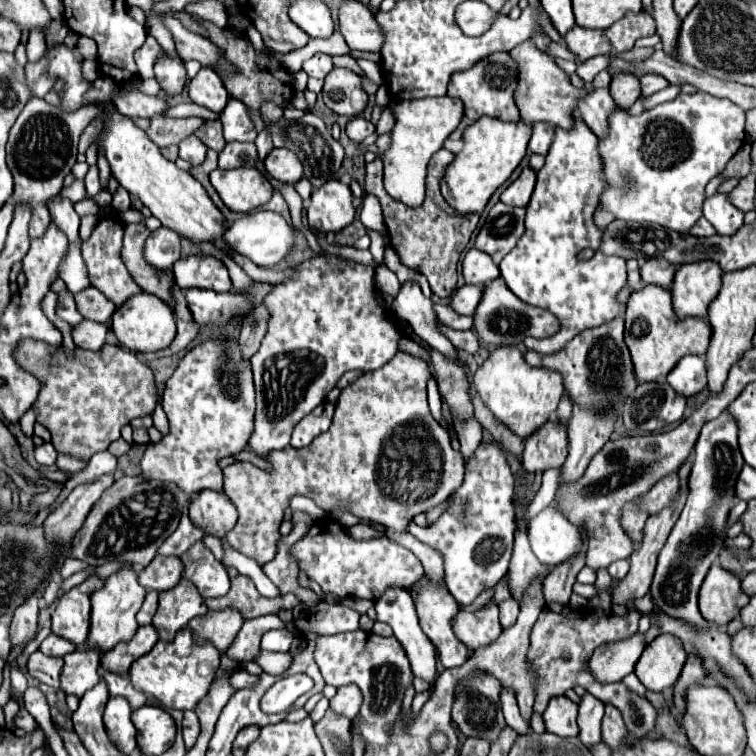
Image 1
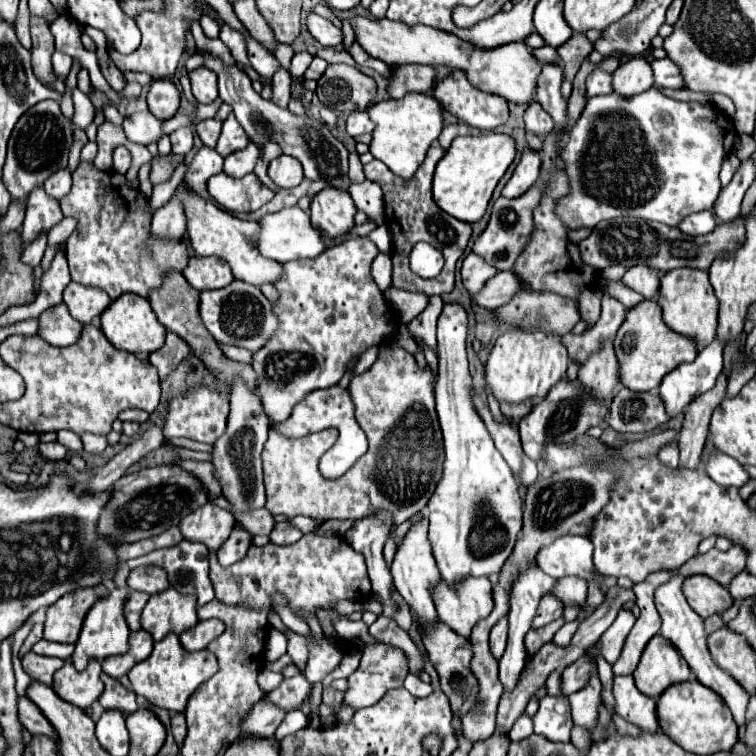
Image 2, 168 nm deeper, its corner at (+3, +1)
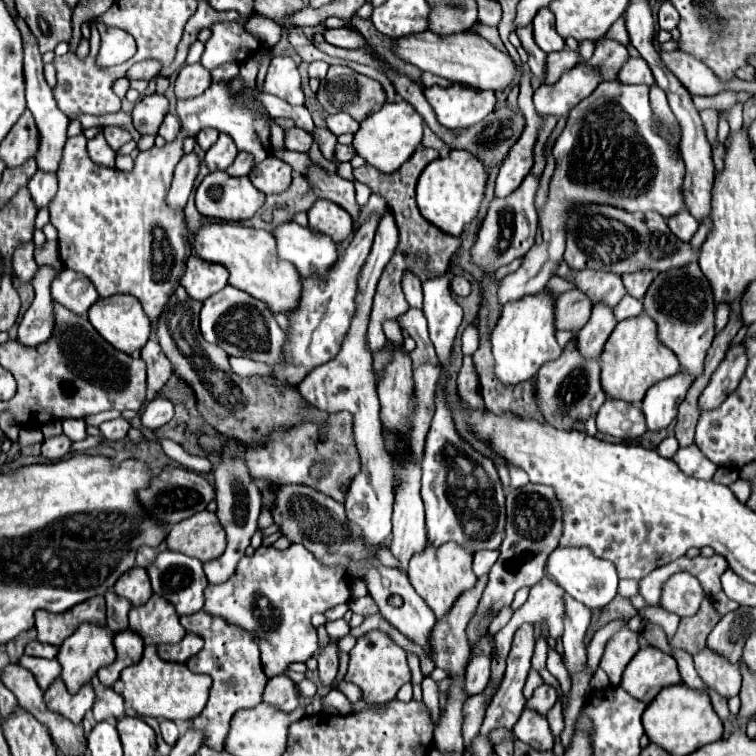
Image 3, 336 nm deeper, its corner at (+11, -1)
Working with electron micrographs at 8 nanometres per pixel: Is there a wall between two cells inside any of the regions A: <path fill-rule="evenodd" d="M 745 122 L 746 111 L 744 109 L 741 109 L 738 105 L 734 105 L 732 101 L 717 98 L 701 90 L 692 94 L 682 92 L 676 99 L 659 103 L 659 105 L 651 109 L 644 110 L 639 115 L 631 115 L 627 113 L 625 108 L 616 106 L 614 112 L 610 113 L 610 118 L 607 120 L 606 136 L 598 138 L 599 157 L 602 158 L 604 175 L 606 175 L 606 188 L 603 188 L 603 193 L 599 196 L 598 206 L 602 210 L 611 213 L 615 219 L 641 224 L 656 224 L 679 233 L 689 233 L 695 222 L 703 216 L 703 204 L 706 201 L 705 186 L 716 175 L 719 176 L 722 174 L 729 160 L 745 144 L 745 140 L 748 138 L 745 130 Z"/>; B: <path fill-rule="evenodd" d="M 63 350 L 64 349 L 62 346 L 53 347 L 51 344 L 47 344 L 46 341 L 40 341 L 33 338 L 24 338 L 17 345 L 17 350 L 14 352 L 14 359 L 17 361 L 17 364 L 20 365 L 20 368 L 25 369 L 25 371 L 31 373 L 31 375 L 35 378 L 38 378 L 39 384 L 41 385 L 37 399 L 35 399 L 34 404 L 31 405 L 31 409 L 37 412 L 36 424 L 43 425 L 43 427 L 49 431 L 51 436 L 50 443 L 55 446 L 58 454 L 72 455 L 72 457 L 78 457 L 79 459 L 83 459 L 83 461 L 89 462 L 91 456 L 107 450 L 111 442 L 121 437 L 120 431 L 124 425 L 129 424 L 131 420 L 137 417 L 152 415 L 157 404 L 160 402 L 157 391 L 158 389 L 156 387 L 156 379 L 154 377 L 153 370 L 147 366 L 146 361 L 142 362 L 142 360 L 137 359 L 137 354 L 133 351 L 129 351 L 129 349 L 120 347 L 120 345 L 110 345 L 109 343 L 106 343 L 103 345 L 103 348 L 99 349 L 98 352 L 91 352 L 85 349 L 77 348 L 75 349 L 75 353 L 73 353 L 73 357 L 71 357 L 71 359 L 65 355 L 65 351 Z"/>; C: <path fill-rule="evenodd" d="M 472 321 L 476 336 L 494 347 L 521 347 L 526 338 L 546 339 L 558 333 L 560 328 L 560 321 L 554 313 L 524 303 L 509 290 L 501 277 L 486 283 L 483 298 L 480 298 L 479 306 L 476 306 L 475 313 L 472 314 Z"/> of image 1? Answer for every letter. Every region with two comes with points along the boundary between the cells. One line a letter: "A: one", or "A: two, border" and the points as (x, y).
A: one
B: one
C: one

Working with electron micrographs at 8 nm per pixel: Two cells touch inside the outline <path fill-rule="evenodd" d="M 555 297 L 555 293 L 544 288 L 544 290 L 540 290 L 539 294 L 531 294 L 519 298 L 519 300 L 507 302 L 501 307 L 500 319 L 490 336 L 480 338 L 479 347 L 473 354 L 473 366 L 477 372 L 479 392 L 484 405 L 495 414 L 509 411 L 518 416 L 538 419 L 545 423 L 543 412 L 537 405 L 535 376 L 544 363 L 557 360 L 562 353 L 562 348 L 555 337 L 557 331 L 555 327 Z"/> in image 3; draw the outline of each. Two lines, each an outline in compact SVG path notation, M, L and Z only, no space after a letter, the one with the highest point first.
M544 288L539 294L507 302L501 307L500 319L490 333L490 341L495 374L502 384L514 385L535 379L544 363L560 357L562 348L555 337L555 297L555 293Z
M490 336L480 338L479 347L473 354L473 366L478 376L479 392L487 409L495 414L509 411L545 423L543 412L537 405L535 379L504 385L496 377Z

